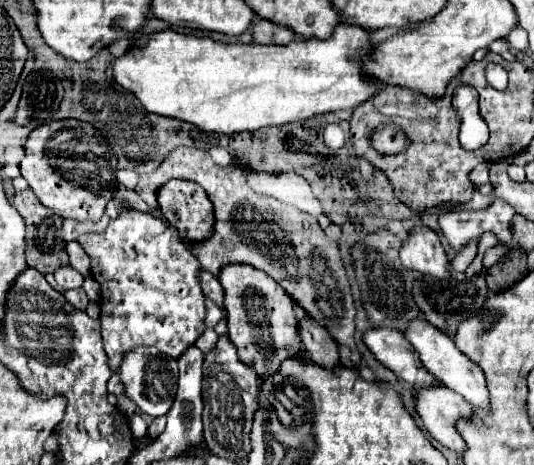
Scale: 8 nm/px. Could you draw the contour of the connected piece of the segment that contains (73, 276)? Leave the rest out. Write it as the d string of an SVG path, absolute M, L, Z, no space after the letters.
M63 266L59 268L55 274L55 280L57 284L63 288L63 290L71 290L71 288L81 288L83 286L83 276L79 272L75 272L71 266Z

